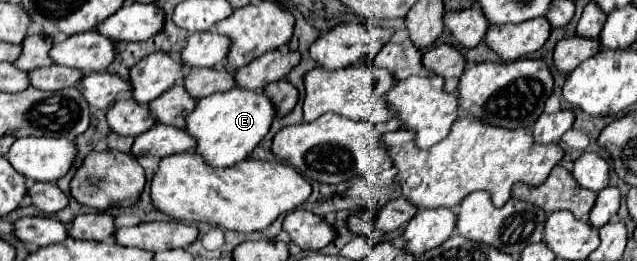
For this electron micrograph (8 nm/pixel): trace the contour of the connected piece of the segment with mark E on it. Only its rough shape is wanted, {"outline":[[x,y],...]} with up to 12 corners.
{"outline":[[262,89],[198,101],[186,119],[210,165],[246,159],[276,117]]}

